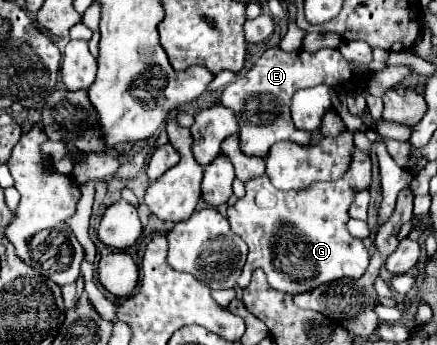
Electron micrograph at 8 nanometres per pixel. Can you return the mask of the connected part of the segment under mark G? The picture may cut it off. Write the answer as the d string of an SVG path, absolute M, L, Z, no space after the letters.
M357 147L351 149L349 169L339 181L317 181L303 191L276 191L266 174L247 181L245 197L241 197L235 205L227 207L227 215L225 215L231 231L239 235L249 247L247 263L237 279L239 287L245 288L249 284L255 269L263 269L269 285L275 291L287 295L307 293L319 287L321 283L331 283L341 277L351 277L351 279L361 277L369 265L369 253L363 247L361 239L349 235L345 221L349 219L347 209L353 201L355 189L365 189L367 185L371 185L371 155L369 151Z

